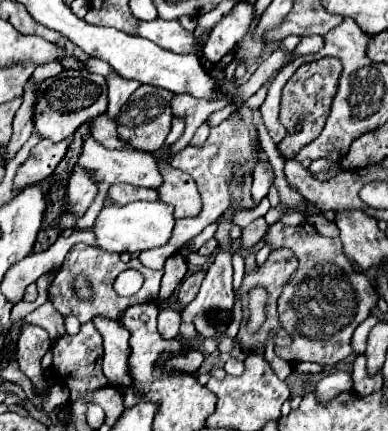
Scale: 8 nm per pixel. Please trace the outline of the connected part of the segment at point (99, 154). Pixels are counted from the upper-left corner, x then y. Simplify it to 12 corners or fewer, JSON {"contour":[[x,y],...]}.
{"contour":[[84,141],[78,163],[100,183],[76,225],[92,229],[112,183],[158,189],[158,161],[146,151],[112,151]]}

